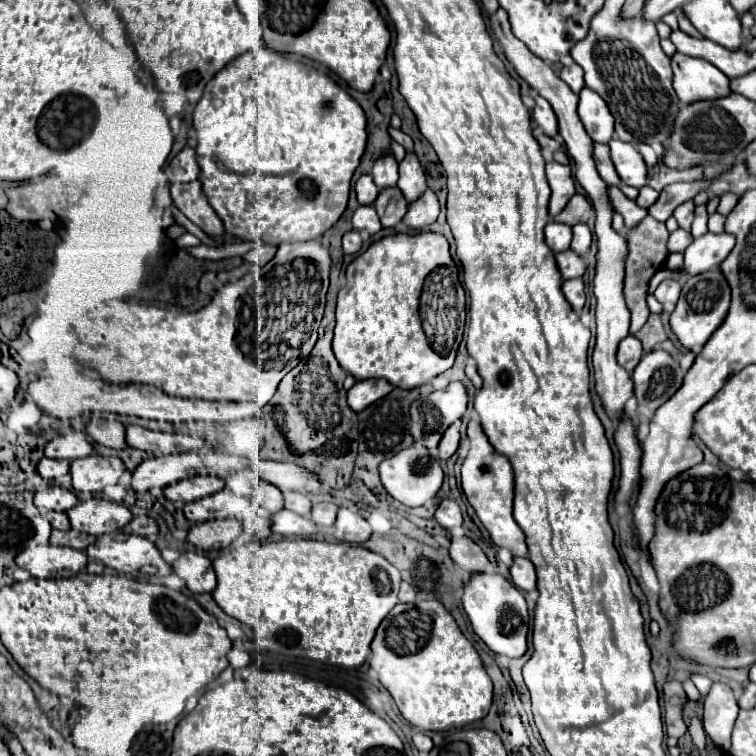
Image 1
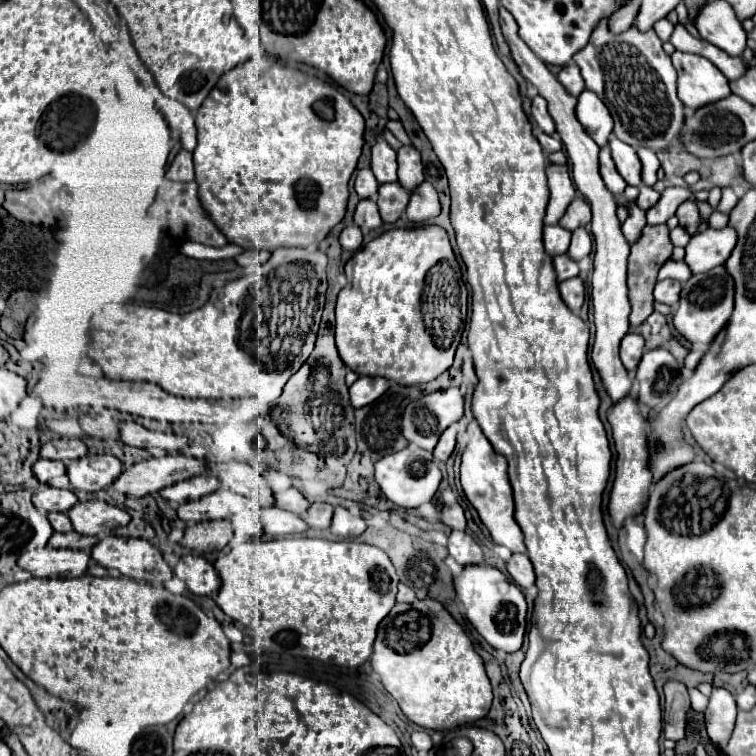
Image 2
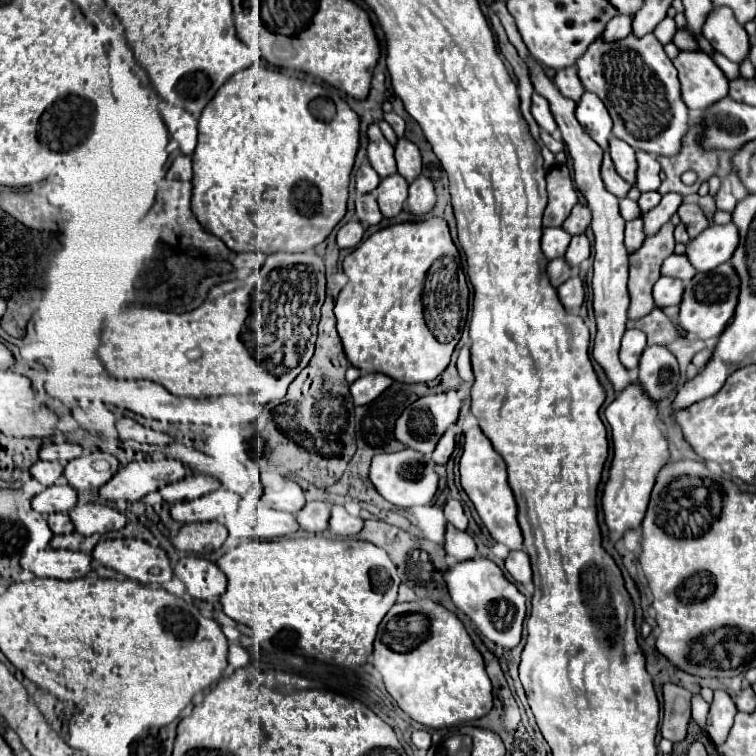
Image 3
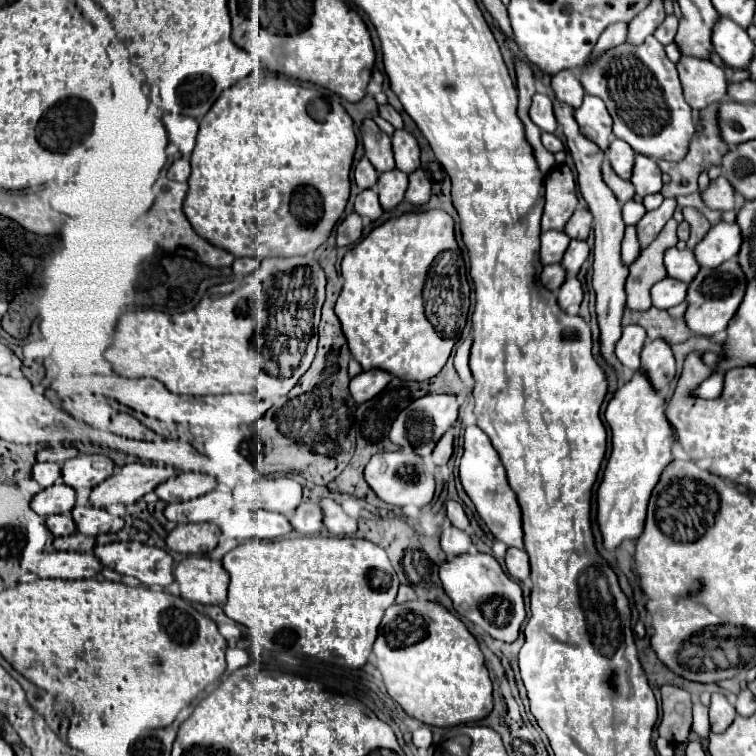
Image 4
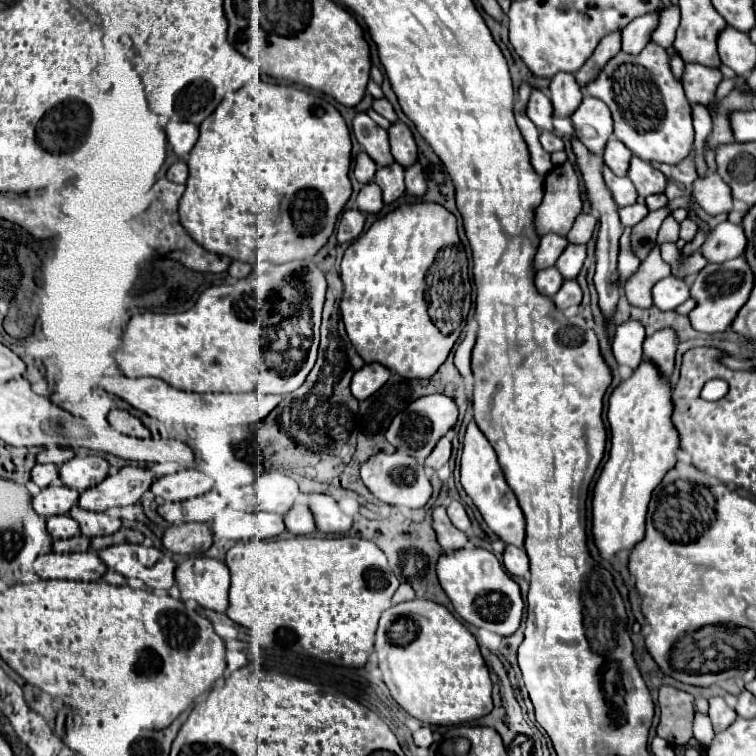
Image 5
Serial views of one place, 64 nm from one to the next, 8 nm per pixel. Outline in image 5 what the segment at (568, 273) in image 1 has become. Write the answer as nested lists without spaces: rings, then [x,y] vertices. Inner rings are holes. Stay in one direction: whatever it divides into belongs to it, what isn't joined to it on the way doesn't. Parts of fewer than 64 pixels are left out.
[[[550,266],[550,268],[546,268],[546,270],[540,270],[540,272],[536,274],[536,280],[534,280],[534,282],[536,282],[538,292],[542,292],[542,294],[546,294],[546,296],[554,296],[554,294],[560,290],[564,278],[562,278],[562,274],[560,274],[554,266]]]

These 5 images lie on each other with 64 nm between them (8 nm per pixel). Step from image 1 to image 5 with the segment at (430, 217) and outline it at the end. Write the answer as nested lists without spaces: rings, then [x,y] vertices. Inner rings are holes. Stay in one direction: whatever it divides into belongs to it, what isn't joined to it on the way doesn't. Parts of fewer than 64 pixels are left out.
[[[418,162],[414,166],[410,166],[410,168],[406,168],[406,190],[412,196],[424,196],[426,190],[428,190],[422,166]]]

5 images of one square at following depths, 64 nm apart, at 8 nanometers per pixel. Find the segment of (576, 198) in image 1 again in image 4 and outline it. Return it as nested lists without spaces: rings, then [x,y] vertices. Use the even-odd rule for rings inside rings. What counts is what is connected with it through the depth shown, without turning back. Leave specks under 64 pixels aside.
[[[576,208],[572,220],[566,222],[564,232],[566,232],[570,238],[586,240],[588,234],[590,234],[590,228],[592,228],[592,216],[590,216],[590,210],[588,210],[588,208]]]

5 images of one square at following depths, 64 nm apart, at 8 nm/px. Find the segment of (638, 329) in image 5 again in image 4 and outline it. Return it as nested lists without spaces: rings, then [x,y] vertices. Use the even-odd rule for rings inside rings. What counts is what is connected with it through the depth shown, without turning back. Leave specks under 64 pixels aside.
[[[626,326],[622,332],[622,338],[616,344],[616,356],[618,360],[632,368],[632,370],[640,370],[640,352],[646,340],[646,332],[640,326]]]

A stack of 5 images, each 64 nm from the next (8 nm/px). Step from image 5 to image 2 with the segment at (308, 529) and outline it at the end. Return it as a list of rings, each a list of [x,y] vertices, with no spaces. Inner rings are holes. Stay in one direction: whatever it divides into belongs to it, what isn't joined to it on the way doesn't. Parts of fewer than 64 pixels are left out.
[[[314,502],[308,512],[304,514],[304,520],[308,522],[308,526],[312,528],[328,528],[332,524],[332,516],[334,516],[334,506],[326,504],[326,502]]]

